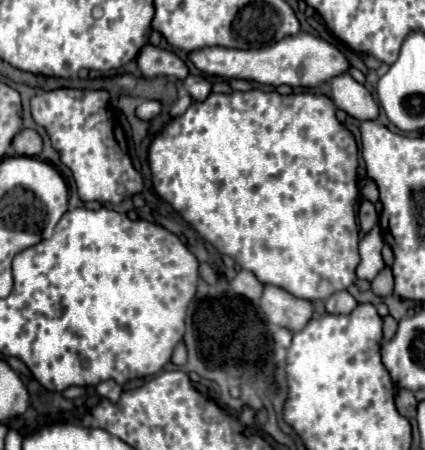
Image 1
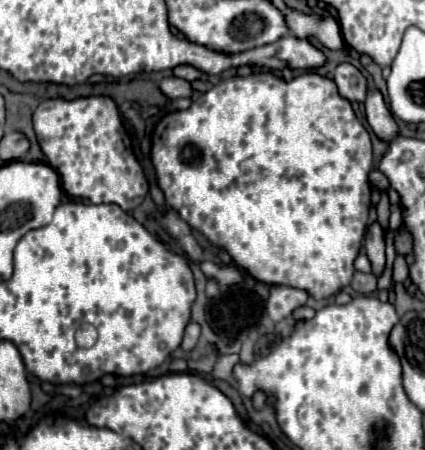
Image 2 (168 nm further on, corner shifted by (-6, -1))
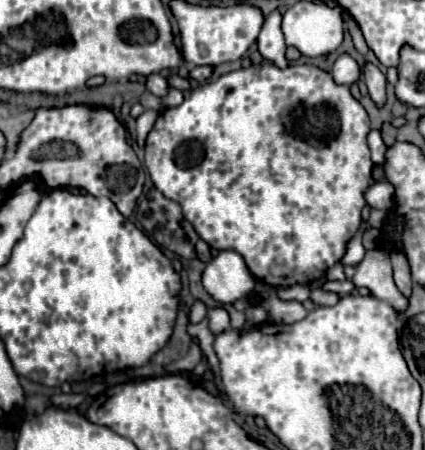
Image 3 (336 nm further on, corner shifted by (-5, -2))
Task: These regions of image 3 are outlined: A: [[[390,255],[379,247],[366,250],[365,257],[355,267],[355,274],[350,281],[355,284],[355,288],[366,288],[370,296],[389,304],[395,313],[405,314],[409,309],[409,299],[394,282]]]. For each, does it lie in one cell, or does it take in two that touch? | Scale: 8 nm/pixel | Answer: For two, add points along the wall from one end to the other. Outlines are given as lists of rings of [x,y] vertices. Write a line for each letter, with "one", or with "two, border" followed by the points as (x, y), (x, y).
A: one

